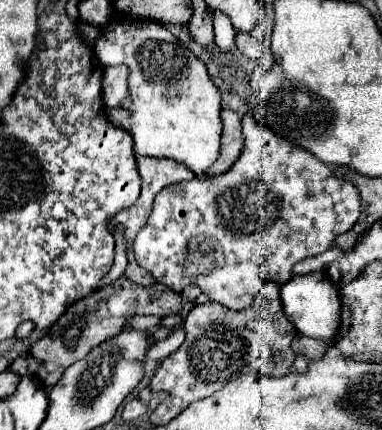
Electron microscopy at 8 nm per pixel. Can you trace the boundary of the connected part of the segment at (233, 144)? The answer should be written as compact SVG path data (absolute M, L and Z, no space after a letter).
M223 109L223 137L221 137L221 155L213 163L213 167L207 171L207 175L219 175L227 171L241 155L241 147L245 147L245 137L241 131L241 117L231 111Z

